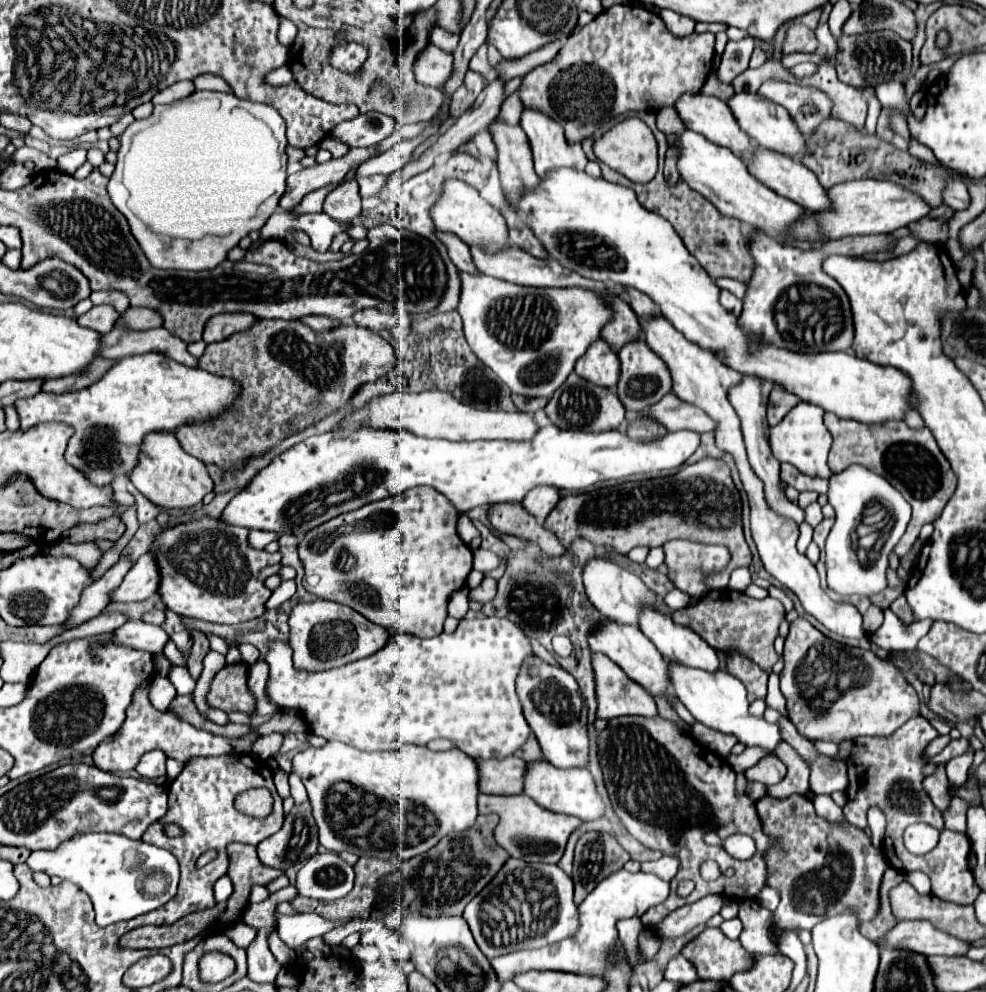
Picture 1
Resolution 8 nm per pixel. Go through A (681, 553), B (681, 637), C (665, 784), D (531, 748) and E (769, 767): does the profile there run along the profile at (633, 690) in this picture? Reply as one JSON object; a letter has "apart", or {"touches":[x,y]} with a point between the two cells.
{"A":"apart","B":"apart","C":{"touches":[633,715]},"D":"apart","E":"apart"}

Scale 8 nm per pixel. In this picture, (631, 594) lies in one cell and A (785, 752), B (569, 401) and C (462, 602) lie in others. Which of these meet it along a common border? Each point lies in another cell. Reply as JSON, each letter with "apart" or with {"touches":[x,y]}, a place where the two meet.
{"A":"apart","B":"apart","C":"apart"}

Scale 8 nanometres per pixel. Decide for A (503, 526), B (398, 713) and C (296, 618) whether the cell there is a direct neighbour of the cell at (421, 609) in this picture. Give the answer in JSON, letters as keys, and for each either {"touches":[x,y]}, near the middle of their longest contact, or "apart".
{"A":"apart","B":{"touches":[416,635]},"C":{"touches":[357,611]}}

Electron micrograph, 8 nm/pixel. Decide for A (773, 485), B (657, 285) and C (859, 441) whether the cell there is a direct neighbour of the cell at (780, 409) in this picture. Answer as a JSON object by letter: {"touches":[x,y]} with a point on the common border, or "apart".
{"A":{"touches":[766,407]},"B":{"touches":[789,391]},"C":"apart"}

